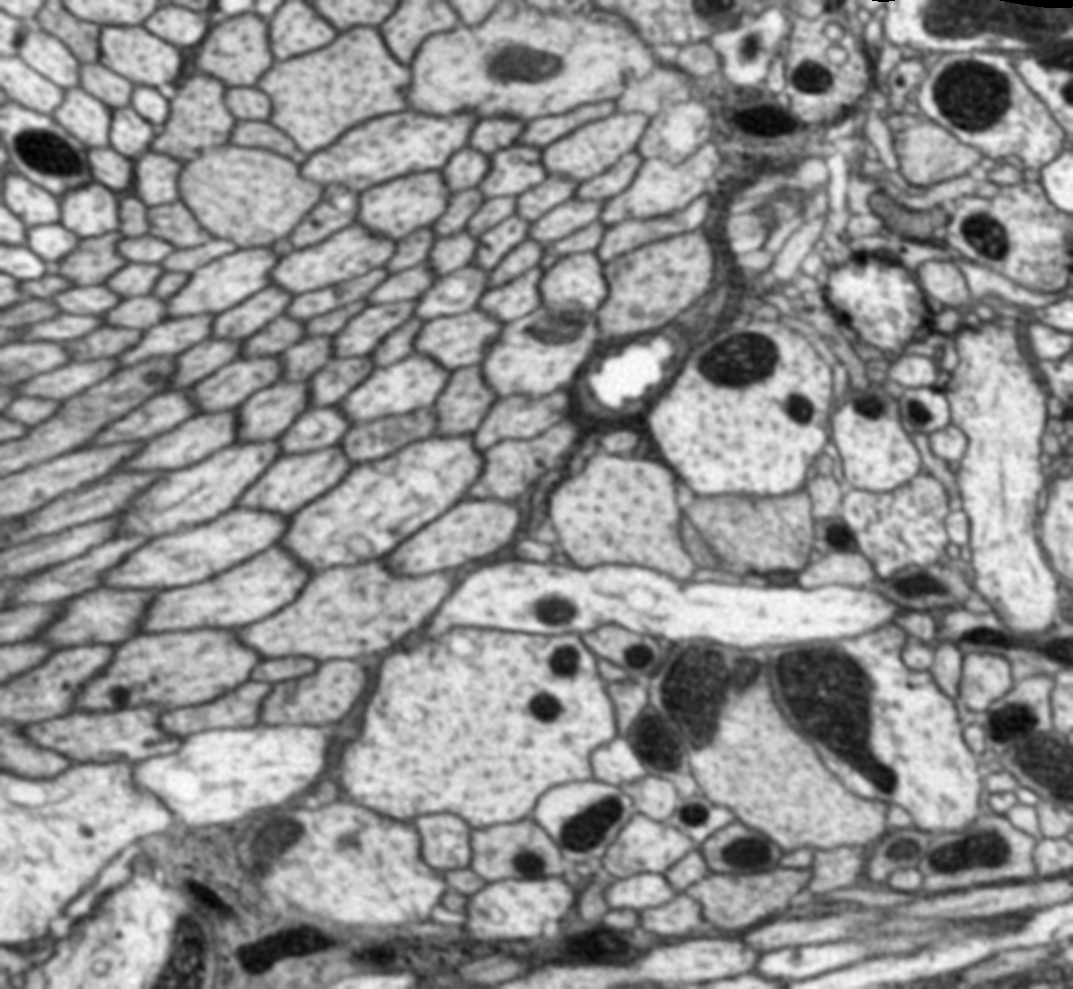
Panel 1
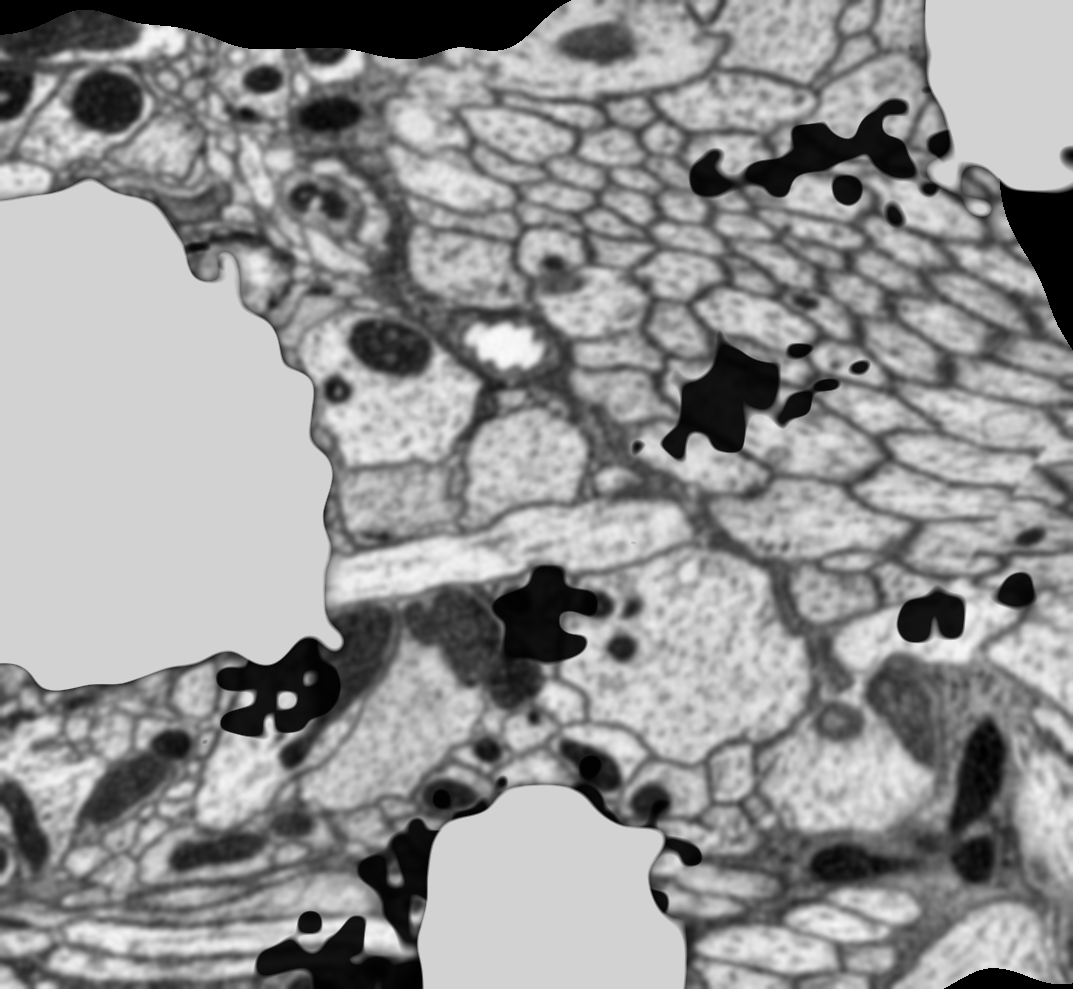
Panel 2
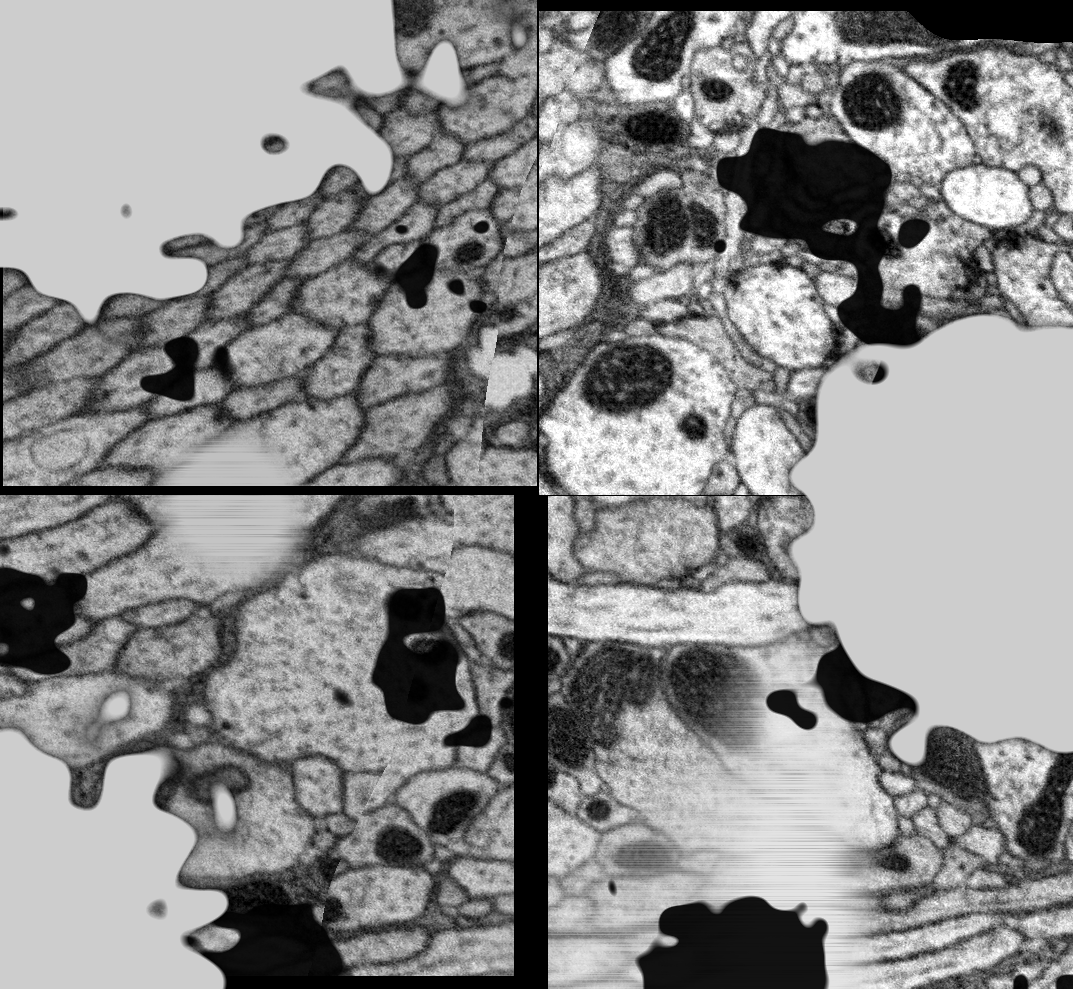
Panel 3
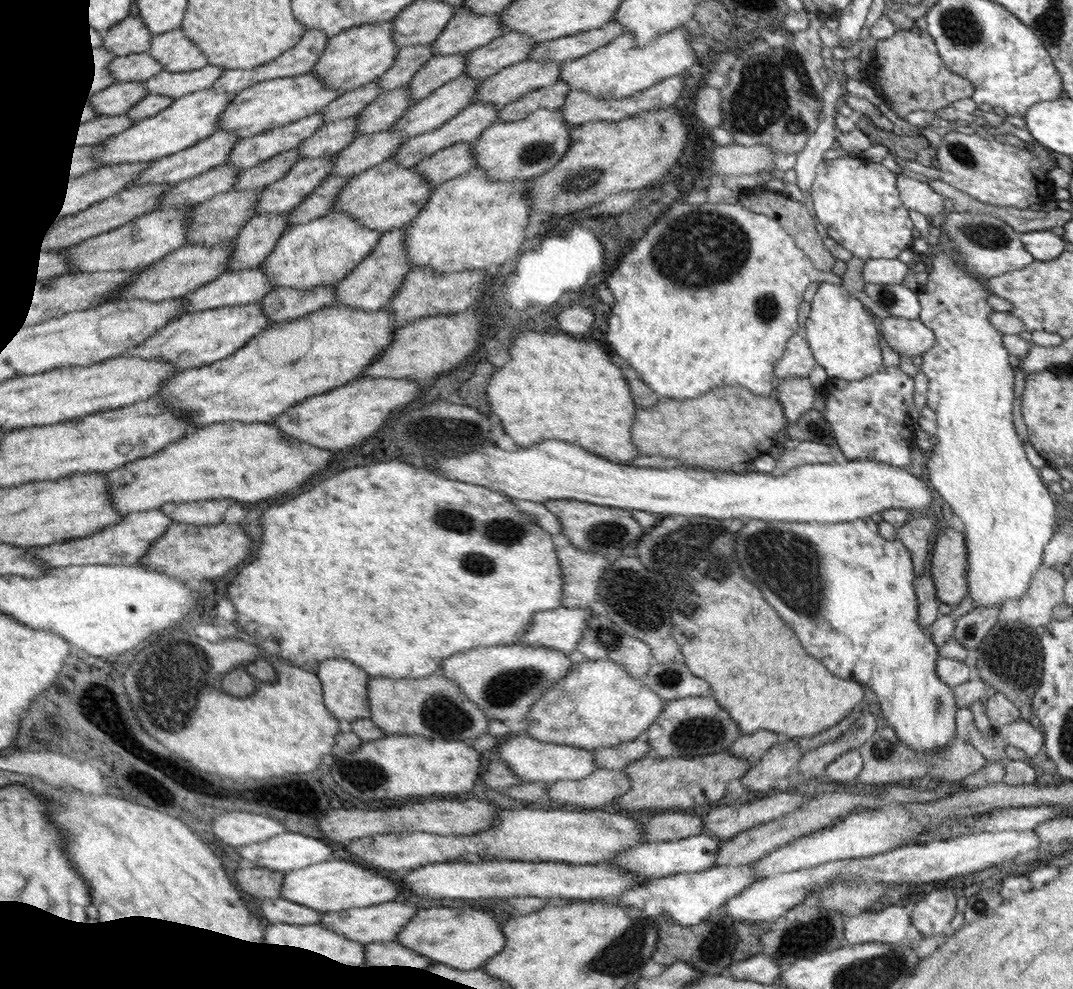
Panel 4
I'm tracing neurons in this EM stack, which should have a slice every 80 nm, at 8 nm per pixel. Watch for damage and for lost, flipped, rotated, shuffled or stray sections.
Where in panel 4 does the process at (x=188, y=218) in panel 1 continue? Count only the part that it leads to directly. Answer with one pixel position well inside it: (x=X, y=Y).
(x=174, y=50)

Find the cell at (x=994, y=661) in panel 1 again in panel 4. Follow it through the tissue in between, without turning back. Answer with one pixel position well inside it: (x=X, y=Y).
(x=949, y=559)

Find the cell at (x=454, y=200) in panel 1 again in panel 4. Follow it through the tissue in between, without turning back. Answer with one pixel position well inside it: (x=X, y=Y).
(x=409, y=60)

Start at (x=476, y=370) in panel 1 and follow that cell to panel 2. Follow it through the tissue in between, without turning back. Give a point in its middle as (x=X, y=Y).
(x=670, y=324)

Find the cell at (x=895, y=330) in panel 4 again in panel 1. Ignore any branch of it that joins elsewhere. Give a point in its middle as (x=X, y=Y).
(x=948, y=444)

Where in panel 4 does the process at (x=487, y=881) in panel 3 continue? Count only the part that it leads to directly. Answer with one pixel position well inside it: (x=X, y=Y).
(x=536, y=763)

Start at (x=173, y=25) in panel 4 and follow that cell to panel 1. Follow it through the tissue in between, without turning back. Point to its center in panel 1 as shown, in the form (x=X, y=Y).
(x=154, y=180)

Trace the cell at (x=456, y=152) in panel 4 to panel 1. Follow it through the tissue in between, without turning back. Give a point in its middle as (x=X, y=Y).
(x=518, y=298)

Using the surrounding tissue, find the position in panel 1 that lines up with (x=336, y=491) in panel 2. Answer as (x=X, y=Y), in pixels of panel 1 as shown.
(x=810, y=521)

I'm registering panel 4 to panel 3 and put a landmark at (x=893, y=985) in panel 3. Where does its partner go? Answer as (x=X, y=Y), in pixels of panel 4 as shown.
(x=911, y=877)

